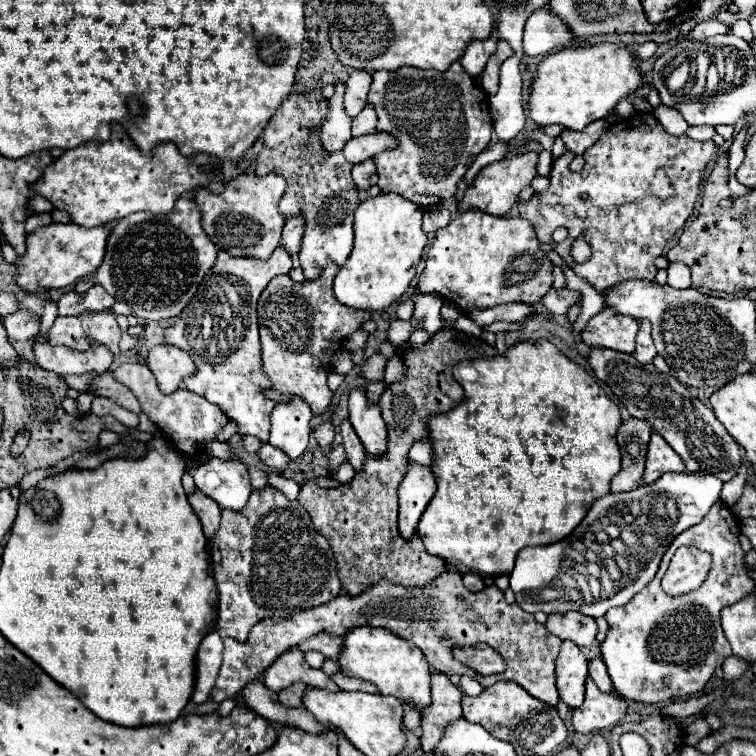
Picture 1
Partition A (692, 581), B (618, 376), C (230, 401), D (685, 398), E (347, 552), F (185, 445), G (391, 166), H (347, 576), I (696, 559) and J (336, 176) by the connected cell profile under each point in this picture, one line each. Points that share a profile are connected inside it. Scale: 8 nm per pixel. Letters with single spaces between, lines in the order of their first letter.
A I
B D
C
E H
F
G
J

